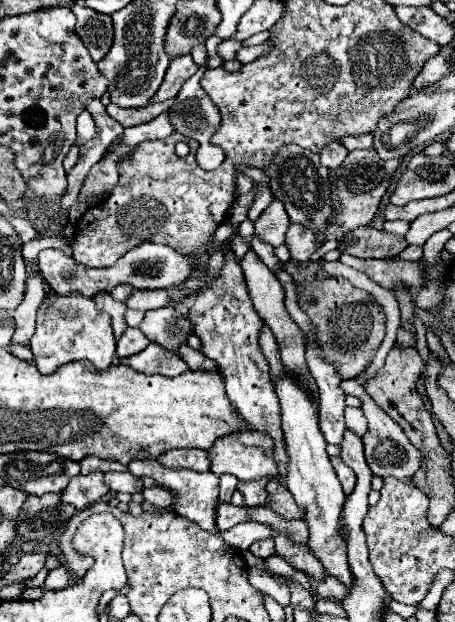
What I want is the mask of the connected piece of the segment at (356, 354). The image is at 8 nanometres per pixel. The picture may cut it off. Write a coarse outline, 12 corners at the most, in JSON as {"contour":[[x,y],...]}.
{"contour":[[346,278],[298,288],[324,358],[356,378],[386,314]]}

